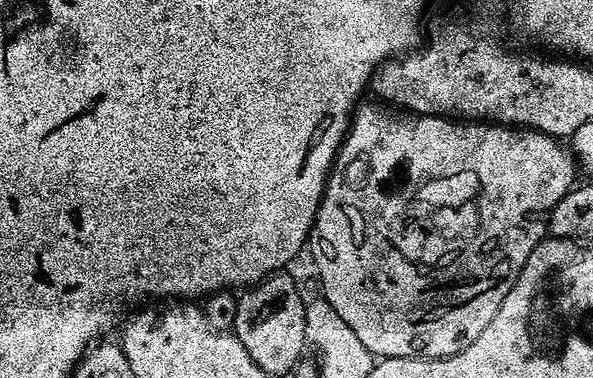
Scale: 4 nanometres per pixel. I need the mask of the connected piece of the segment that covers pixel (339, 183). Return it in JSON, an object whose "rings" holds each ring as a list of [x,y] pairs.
{"rings":[[[378,102],[366,103],[356,106],[351,116],[351,125],[335,155],[331,174],[323,186],[323,199],[311,226],[309,252],[315,262],[315,271],[319,274],[319,283],[323,286],[321,293],[327,303],[337,309],[341,321],[345,321],[345,325],[357,333],[361,345],[365,345],[372,355],[384,359],[418,355],[424,355],[427,359],[449,357],[471,344],[477,333],[481,333],[481,329],[493,321],[493,313],[501,309],[501,301],[505,301],[505,293],[513,289],[513,281],[517,281],[529,253],[533,253],[535,246],[548,234],[549,223],[544,216],[576,186],[577,160],[560,140],[540,131],[486,121],[456,121],[441,115],[416,115]]]}

